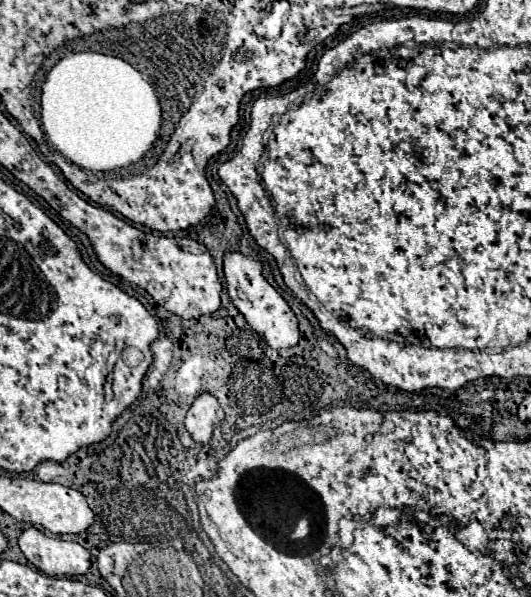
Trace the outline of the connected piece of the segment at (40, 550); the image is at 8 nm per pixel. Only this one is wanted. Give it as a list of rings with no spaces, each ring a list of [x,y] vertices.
[[[36,527],[22,531],[18,545],[24,557],[50,577],[84,575],[90,569],[90,553],[82,545],[60,537],[48,537]]]

